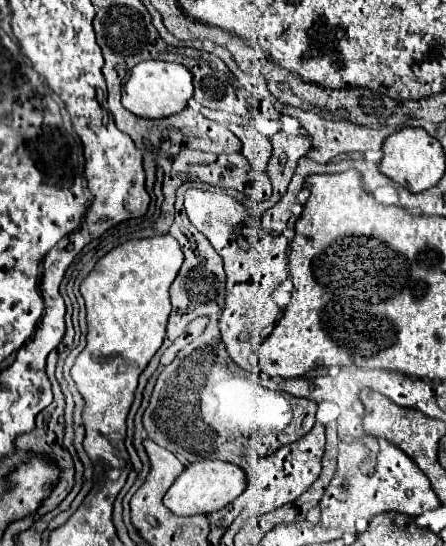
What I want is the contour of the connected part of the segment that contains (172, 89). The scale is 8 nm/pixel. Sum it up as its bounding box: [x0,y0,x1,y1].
[123,60,193,118]

